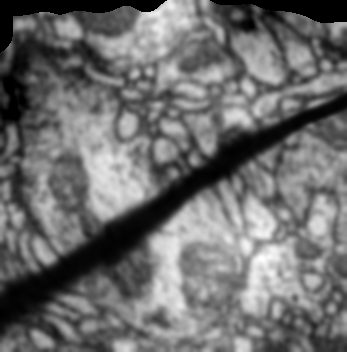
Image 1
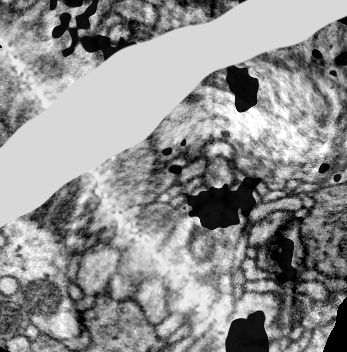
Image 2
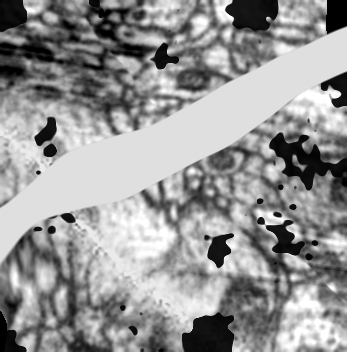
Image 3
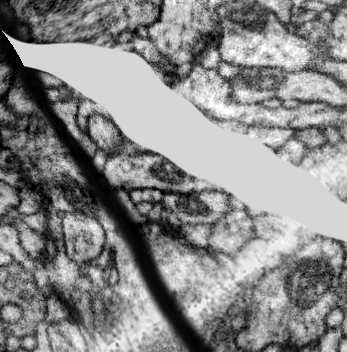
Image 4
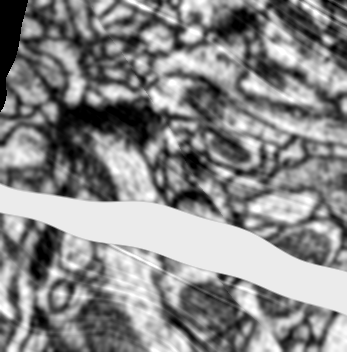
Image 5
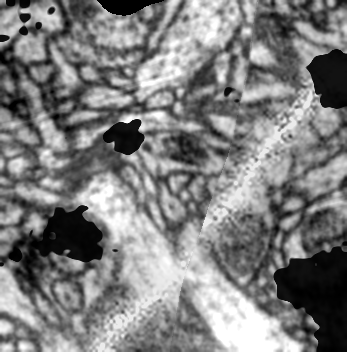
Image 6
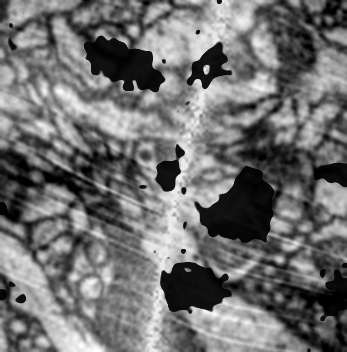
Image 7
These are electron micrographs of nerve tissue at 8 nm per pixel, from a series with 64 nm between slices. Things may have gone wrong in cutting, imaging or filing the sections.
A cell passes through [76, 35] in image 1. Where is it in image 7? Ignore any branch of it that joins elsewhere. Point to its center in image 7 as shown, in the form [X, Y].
[36, 33]

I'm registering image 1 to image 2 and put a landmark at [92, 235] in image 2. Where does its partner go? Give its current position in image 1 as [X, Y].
[245, 231]

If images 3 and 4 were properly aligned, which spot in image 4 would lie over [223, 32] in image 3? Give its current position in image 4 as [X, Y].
[231, 72]

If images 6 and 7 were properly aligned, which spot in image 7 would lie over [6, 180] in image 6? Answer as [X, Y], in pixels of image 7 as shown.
[29, 162]

